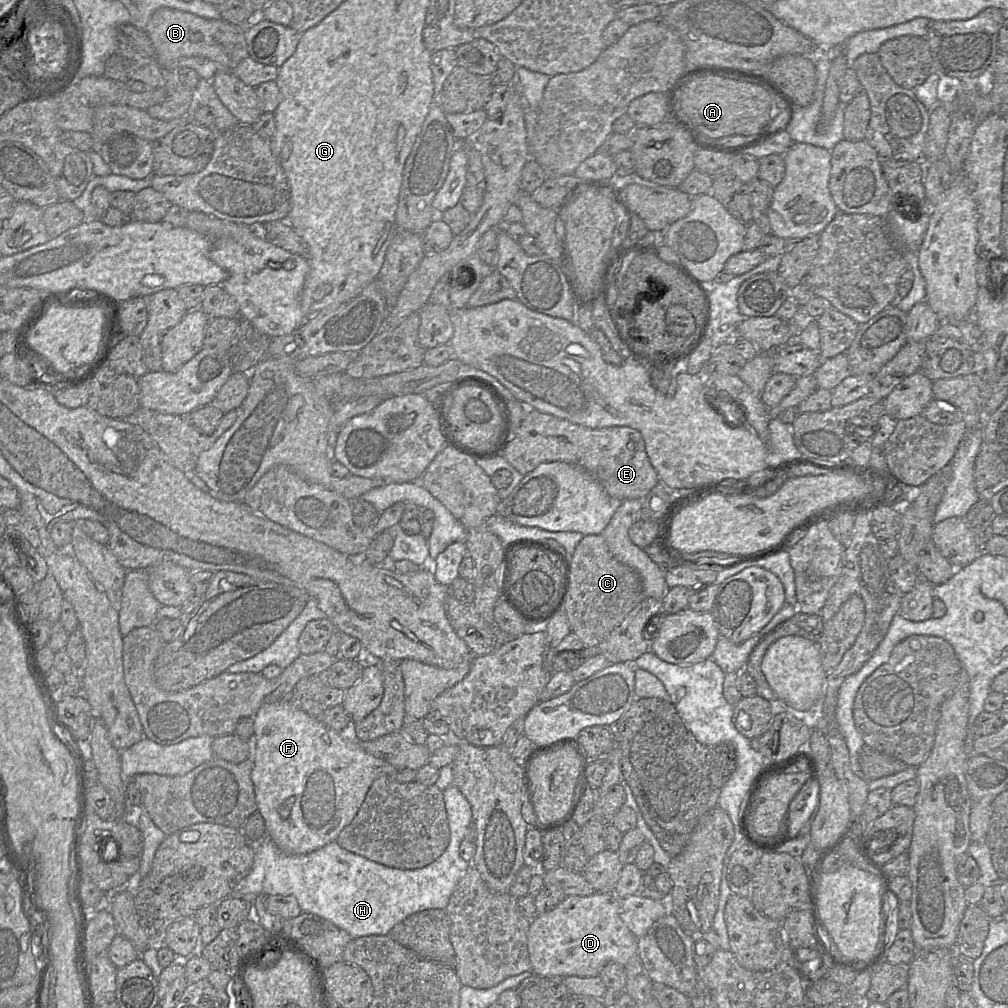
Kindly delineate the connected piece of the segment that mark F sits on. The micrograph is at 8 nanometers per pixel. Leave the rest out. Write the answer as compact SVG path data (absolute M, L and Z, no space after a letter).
M289 701L262 705L254 716L254 768L251 778L258 811L268 830L268 837L283 852L293 855L311 853L335 842L340 832L357 815L365 796L378 777L394 776L397 768L367 753L351 734L340 733L309 716Z

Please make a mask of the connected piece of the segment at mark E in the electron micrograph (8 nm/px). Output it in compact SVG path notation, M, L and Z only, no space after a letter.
M530 409L520 426L512 432L502 456L523 476L540 463L571 463L593 475L610 497L621 501L645 497L659 480L641 433L631 427L592 429Z

